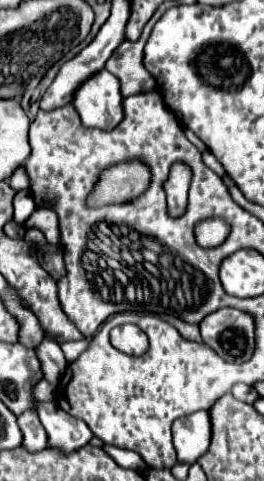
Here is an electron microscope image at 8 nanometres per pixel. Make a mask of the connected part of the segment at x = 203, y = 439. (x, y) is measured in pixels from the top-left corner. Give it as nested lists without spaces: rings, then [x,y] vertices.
[[[195,411],[187,417],[179,417],[173,423],[173,445],[177,461],[193,465],[211,443],[211,419],[209,411]]]

